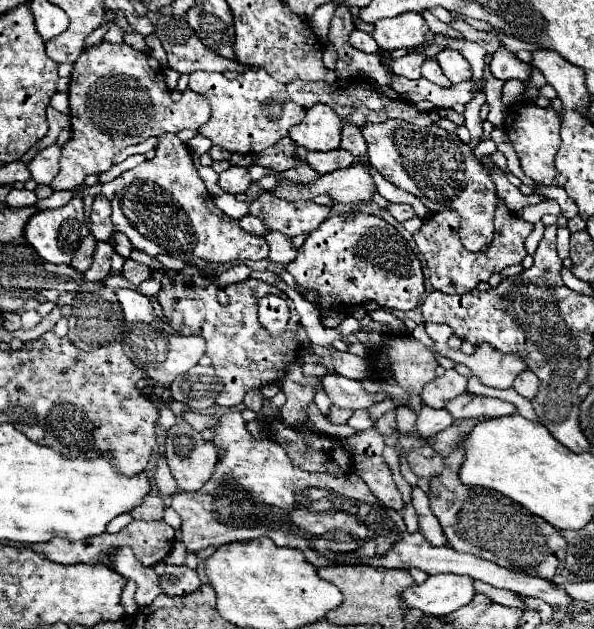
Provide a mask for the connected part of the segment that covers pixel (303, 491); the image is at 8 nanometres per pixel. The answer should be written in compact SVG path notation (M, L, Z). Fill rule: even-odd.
M227 411L219 419L221 425L213 429L213 441L219 449L219 465L211 481L199 491L179 491L171 499L171 507L183 521L181 541L189 551L195 553L209 545L219 547L233 541L269 537L277 547L303 551L305 559L315 567L351 563L385 569L419 567L429 575L471 575L493 587L539 597L549 605L571 609L571 599L549 581L499 567L493 561L469 553L459 553L447 545L433 547L423 535L407 533L401 513L381 505L357 473L309 473L293 465L279 443L253 439L245 429L245 420L239 411Z

